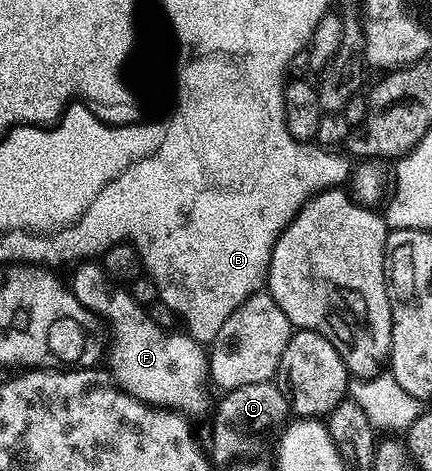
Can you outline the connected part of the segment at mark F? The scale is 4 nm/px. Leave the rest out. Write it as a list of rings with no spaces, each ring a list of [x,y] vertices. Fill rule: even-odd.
[[[86,259],[73,271],[71,288],[75,299],[96,313],[111,334],[107,369],[117,385],[146,405],[176,409],[186,415],[203,412],[209,405],[211,390],[206,346],[189,336],[188,332],[177,333],[151,323],[146,306],[139,304],[124,284],[114,281],[96,260]]]

